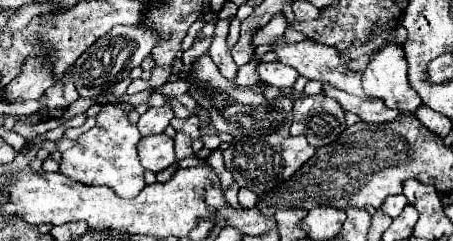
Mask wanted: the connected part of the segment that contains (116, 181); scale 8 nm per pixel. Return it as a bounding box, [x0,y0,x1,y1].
[60,104,146,198]

